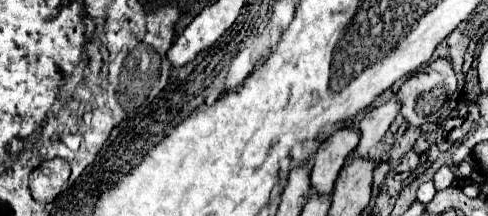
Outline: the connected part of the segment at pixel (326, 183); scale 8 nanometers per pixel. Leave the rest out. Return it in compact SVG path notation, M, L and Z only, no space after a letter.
M339 130L319 146L315 154L315 164L311 168L311 188L315 194L323 196L331 194L337 174L345 164L345 158L353 152L357 142L359 142L357 132Z

